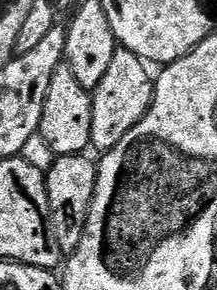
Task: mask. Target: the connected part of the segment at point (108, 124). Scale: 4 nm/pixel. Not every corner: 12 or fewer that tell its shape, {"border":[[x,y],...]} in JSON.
{"border":[[119,49],[91,92],[91,147],[115,149],[147,113],[154,76]]}

